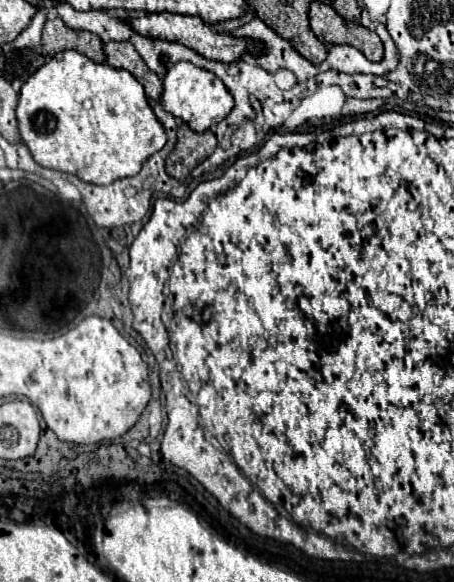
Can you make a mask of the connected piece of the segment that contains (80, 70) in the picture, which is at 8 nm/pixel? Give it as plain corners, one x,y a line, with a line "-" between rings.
77,51
57,53
23,83
17,121
23,143
41,167
71,173
95,185
109,185
117,179
137,175
141,165
167,141
161,123
145,99
143,85
131,73
109,67
107,63
95,63

